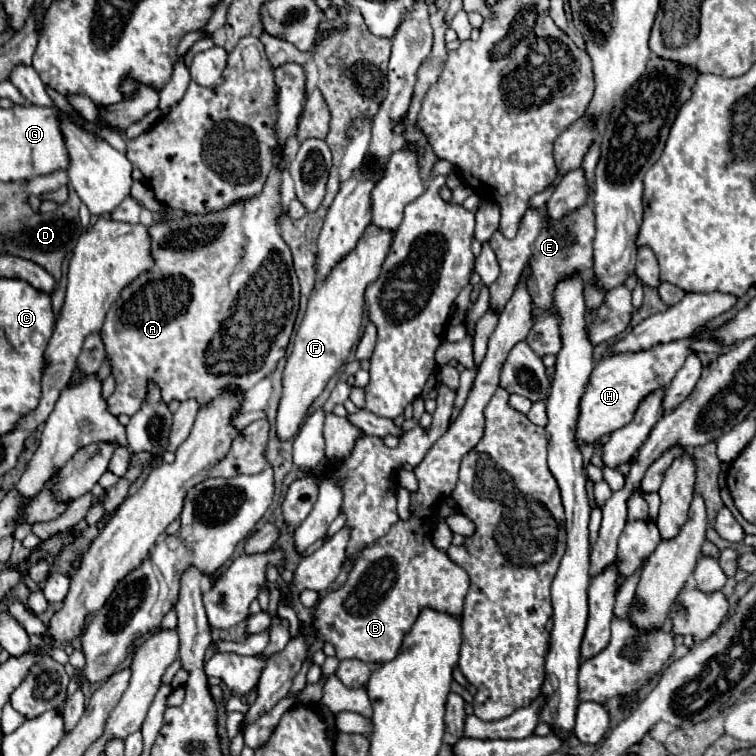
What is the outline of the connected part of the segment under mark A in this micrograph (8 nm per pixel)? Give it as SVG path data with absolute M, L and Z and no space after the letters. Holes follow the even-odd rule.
M283 64L283 66L277 66L275 68L275 86L277 86L277 122L275 122L275 136L277 136L277 148L275 148L275 168L271 168L267 180L265 180L265 186L263 186L263 192L259 192L259 196L253 196L251 200L237 200L235 204L229 204L227 208L219 210L219 212L209 212L209 214L185 214L183 218L177 218L177 220L165 220L165 222L157 222L157 224L151 224L149 226L149 236L151 236L151 258L155 260L153 268L139 274L127 288L123 288L123 292L119 294L119 300L115 300L115 304L111 306L111 310L107 312L107 318L105 318L105 324L101 328L101 338L103 338L103 344L105 344L105 352L107 352L107 360L111 364L111 374L115 378L115 392L107 398L107 410L113 414L113 416L119 416L119 414L127 414L127 416L133 416L135 412L139 412L141 404L143 404L143 398L147 396L147 384L149 382L155 382L161 390L161 400L165 404L169 404L171 400L197 400L199 406L205 406L209 404L211 400L215 400L215 396L219 396L223 390L229 390L229 392L245 392L249 390L251 386L255 386L259 380L263 380L265 376L269 376L277 362L285 356L285 348L289 344L289 336L293 332L293 322L297 318L297 310L299 310L299 282L297 282L297 276L295 276L295 270L293 270L293 260L291 260L291 250L289 246L285 244L285 240L281 238L279 234L279 218L285 214L285 208L281 206L281 172L283 172L283 146L287 144L291 132L295 130L297 126L297 118L301 116L301 110L303 110L303 104L305 104L305 72L303 72L303 66L301 64ZM257 252L257 270L245 270L243 268L243 256L255 256Z

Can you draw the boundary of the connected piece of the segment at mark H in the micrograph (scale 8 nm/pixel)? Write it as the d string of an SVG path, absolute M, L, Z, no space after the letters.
M693 338L675 340L669 344L659 344L651 350L633 352L633 354L615 354L605 356L597 362L587 382L587 388L579 402L579 420L575 438L579 444L597 442L603 434L611 434L633 420L633 414L639 402L659 386L669 386L677 370L683 366L685 358L691 354L689 344Z

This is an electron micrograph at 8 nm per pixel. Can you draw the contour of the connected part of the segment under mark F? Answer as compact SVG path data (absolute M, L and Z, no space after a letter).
M369 226L359 240L357 248L347 254L327 276L323 284L319 284L311 298L305 312L305 318L295 334L293 352L287 358L283 368L283 392L277 408L277 426L275 434L279 440L293 440L299 432L307 410L315 402L315 398L325 390L331 376L345 364L351 348L359 340L361 316L363 316L363 294L365 288L377 280L381 264L389 252L393 240L393 232L383 232L375 226Z

